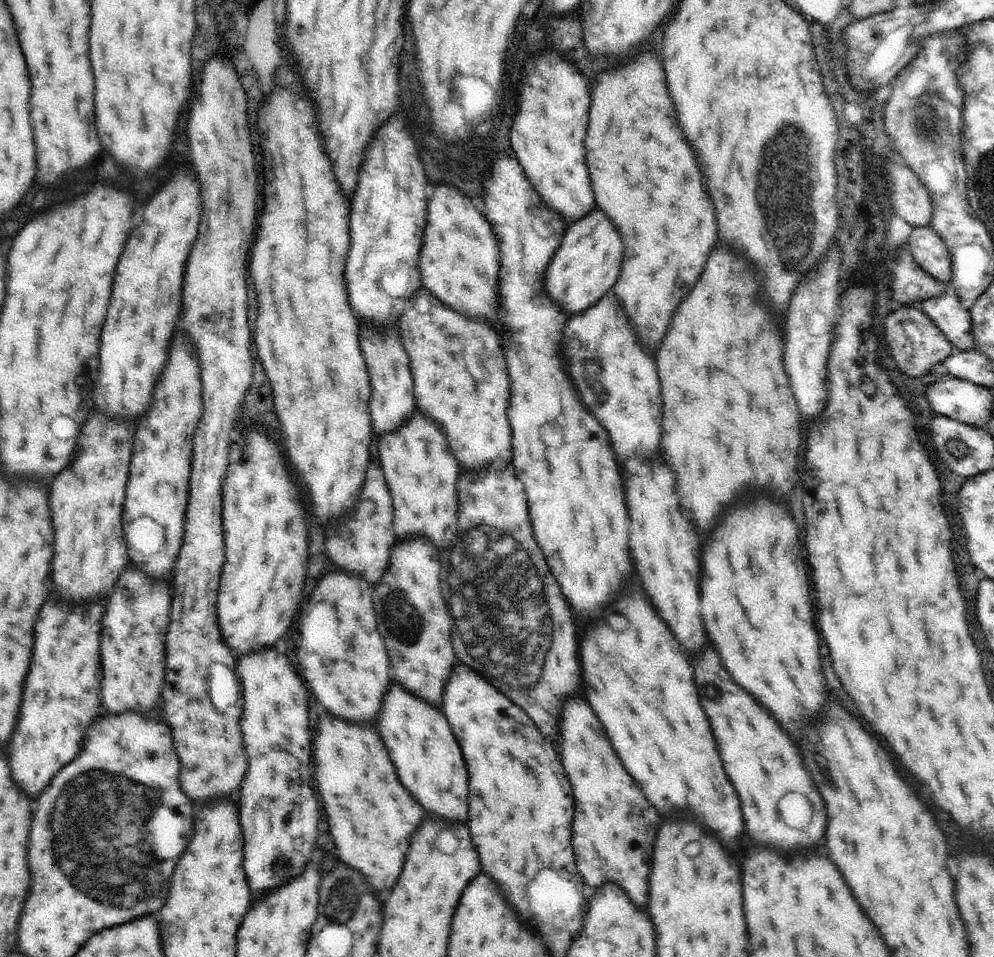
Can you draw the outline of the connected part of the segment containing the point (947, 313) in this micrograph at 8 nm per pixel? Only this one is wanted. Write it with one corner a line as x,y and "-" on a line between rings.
946,293
941,297
918,303
918,306
958,350
975,349
971,333
971,312
962,307
961,299

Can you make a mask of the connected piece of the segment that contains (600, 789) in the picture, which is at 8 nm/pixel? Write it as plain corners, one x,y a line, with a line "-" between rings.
572,696
572,700
566,700
564,712
560,716
560,750
562,750
562,764
572,784
574,794
574,824
572,824
572,848
576,852
576,868
584,876
584,882
592,888
600,886
600,878
618,882
630,896
632,902
638,904
638,908
644,908
648,904
648,876
652,868
652,848
656,840
656,830
660,828
660,814
656,814
644,794
640,792
640,786
634,784
632,776
628,776
626,768
622,766
616,750
612,748
602,724
594,716
592,708
584,698

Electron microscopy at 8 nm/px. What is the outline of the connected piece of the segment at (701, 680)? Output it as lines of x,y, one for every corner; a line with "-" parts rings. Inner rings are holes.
712,644
704,646
702,654
692,658
692,666
696,672
696,686
700,690
700,706
710,718
712,732
724,762
724,770
728,772
738,796
740,796
740,806
744,812
744,824
748,828
748,834
752,834
754,842
768,844
774,848
780,848
782,852
796,852
802,848
814,848
818,846
820,838
826,832
826,808
822,804
822,798
818,794
816,784
812,782
812,776
808,774
802,756
798,748
792,744
792,738
780,728
780,724
774,720
772,714
764,706
752,698
752,694
744,692
740,684
736,684
726,668
720,664
720,656
716,654
716,648
-
778,790
792,790
788,792
782,800
778,800

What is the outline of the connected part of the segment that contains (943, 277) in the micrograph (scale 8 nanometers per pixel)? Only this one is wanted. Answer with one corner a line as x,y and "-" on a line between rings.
915,227
909,235
906,248
913,259
933,279
947,283
952,278
952,259
944,241
930,227

